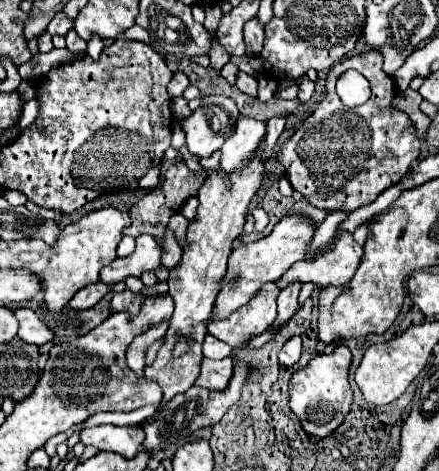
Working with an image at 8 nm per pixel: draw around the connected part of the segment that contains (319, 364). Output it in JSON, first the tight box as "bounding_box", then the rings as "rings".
{"bounding_box":[288,345,352,437],"rings":[[[338,345],[330,355],[316,355],[312,357],[312,361],[304,367],[298,369],[292,379],[290,379],[290,397],[288,397],[288,407],[292,409],[292,413],[298,417],[302,429],[308,435],[316,435],[316,437],[326,437],[332,431],[336,431],[336,427],[344,421],[344,417],[350,411],[352,405],[352,389],[348,385],[348,369],[352,363],[352,355],[350,349],[346,345]]]}

